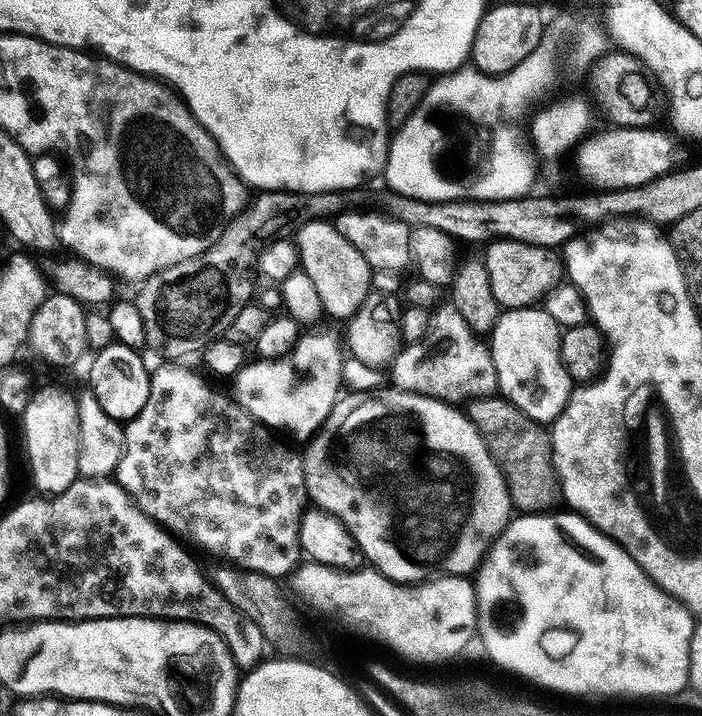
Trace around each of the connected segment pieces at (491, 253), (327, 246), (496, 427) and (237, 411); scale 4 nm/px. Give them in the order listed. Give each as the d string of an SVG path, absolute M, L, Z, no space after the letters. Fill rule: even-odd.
M493 240L484 250L482 259L490 278L490 290L501 309L539 305L548 291L561 283L562 260L553 249L517 240Z
M331 219L306 220L299 225L294 235L299 267L314 282L314 290L318 290L320 307L325 313L337 316L340 322L347 321L356 313L358 306L373 291L372 276L374 269L368 265L366 258L338 234L335 223Z
M503 395L480 396L467 401L468 420L480 432L494 462L500 468L513 509L520 514L544 514L557 507L561 499L556 468L552 464L552 438L549 429L531 420Z
M164 362L160 369L151 373L150 398L146 406L133 420L124 424L124 453L118 462L114 479L130 494L133 502L142 509L161 528L175 534L177 537L185 536L193 540L200 548L205 548L212 556L220 556L221 561L231 562L248 572L261 572L273 578L287 577L301 563L302 549L300 547L300 520L306 511L308 491L304 477L304 457L299 451L291 452L284 444L271 440L269 433L257 424L240 406L231 399L226 400L218 396L208 385L204 384L199 374L183 368L180 362Z

